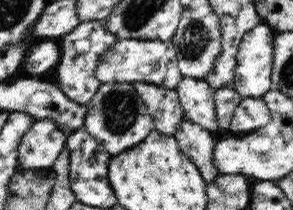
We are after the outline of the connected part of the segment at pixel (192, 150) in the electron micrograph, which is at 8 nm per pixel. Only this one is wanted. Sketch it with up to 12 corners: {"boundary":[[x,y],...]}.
{"boundary":[[185,120],[174,137],[207,185],[221,175],[217,137]]}

